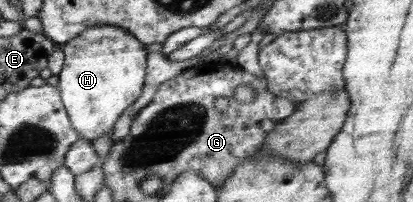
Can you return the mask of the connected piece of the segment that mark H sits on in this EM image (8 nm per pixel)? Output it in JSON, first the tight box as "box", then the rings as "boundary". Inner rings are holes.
{"box":[58,24,147,142],"boundary":[[[100,24],[86,28],[73,40],[60,45],[64,52],[64,67],[59,72],[58,87],[62,103],[70,114],[71,125],[79,132],[81,139],[89,142],[107,136],[113,131],[119,117],[131,108],[140,96],[146,82],[147,47],[124,28],[112,24]]]}

